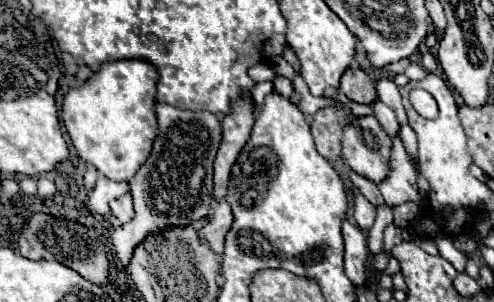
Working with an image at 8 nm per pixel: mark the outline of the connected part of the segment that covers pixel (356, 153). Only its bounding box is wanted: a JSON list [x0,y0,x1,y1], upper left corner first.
[342,115,392,183]

